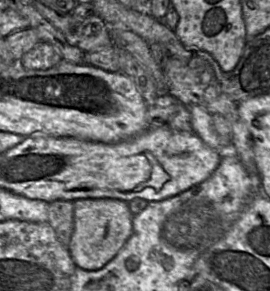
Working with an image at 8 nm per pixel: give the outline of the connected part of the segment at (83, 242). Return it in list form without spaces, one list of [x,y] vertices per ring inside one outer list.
[[[81,199],[73,201],[74,231],[68,247],[77,267],[96,271],[111,261],[132,235],[133,214],[128,203],[118,199]]]

